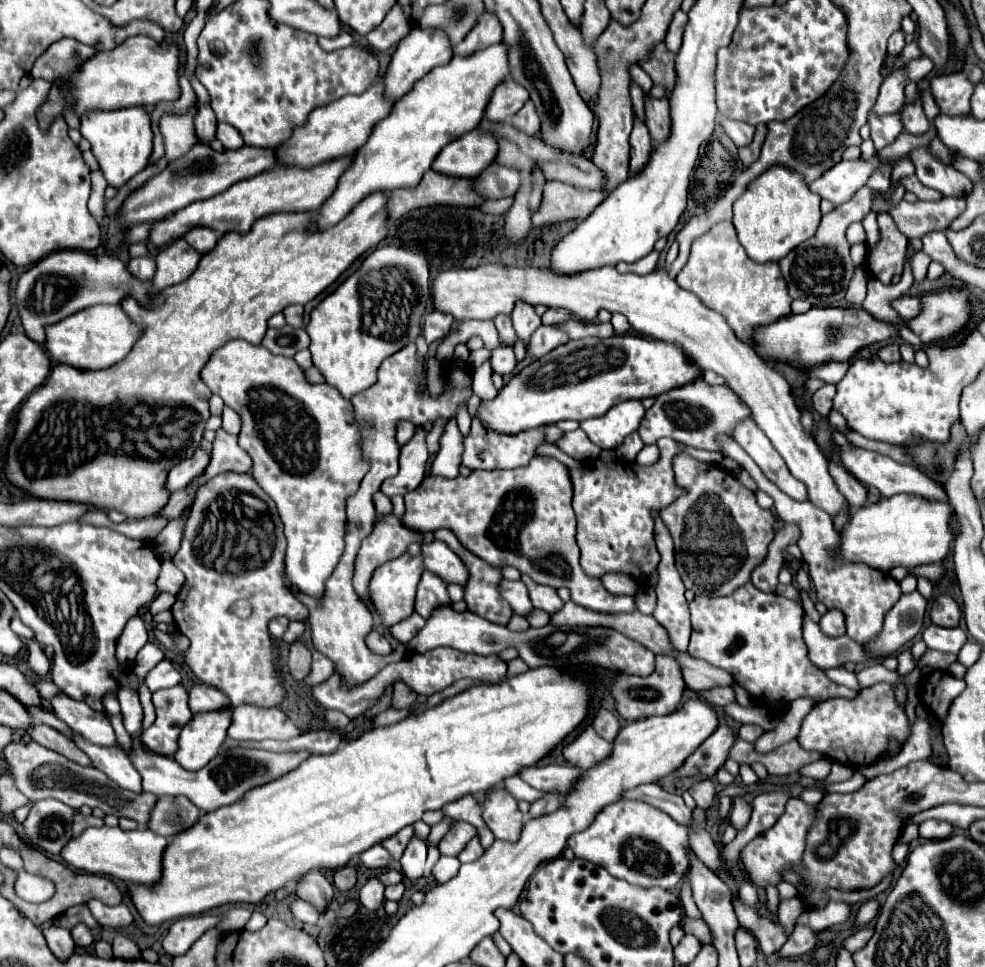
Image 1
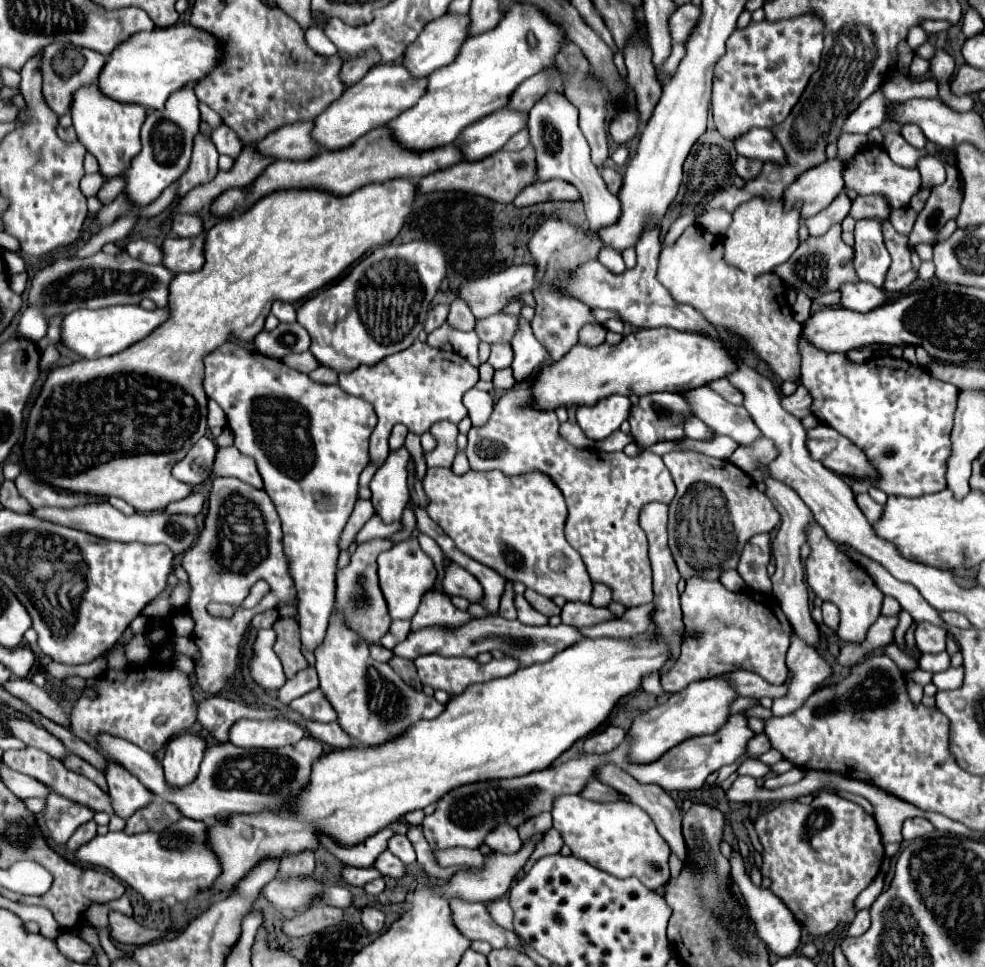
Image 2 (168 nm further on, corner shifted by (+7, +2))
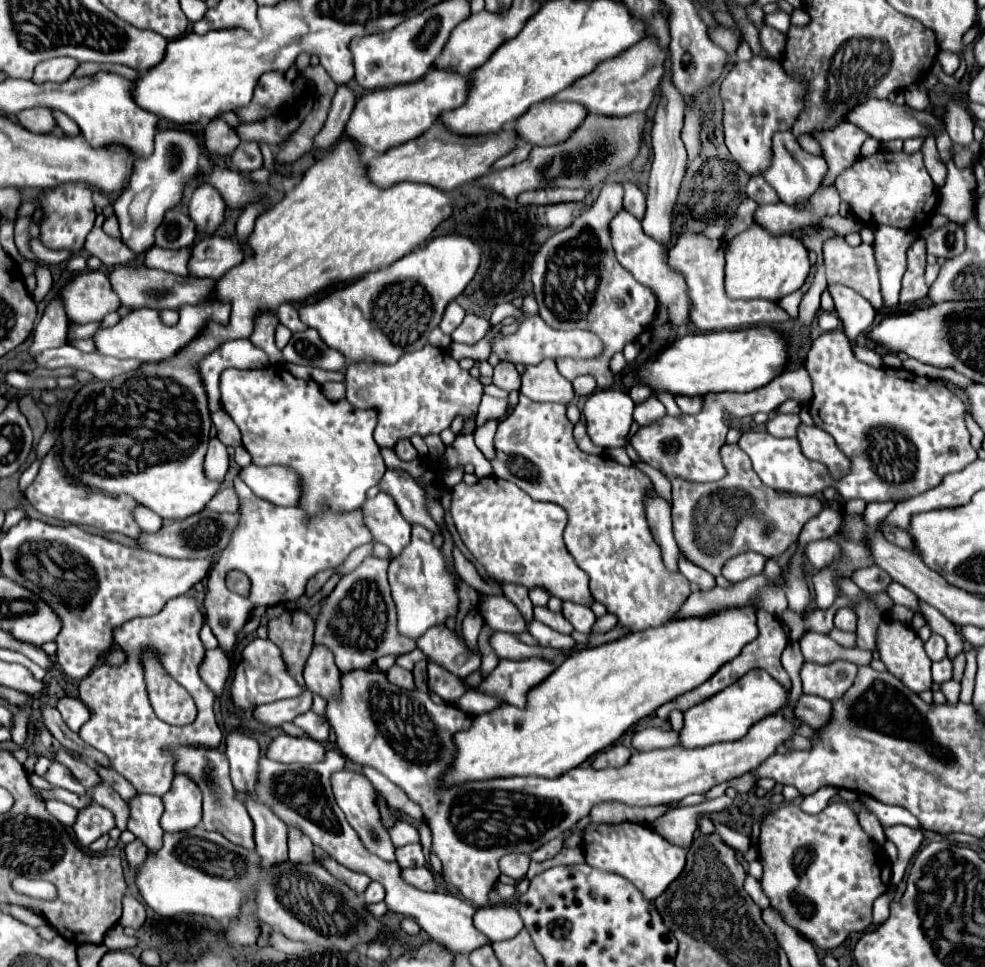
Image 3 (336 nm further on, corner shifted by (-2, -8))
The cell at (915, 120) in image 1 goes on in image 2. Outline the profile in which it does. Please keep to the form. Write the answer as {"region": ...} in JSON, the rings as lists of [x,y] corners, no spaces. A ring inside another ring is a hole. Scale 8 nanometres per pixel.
{"region":[[[904,124],[904,128],[902,128],[902,132],[900,132],[902,136],[904,136],[904,140],[908,142],[908,144],[912,144],[914,148],[924,148],[926,146],[926,136],[920,132],[920,128],[916,126],[916,124]]]}

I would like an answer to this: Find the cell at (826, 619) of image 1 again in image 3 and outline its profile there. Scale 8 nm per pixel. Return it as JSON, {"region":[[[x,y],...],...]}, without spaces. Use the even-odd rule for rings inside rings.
{"region":[[[839,608],[835,614],[835,628],[845,630],[845,632],[855,632],[857,614],[851,608]]]}

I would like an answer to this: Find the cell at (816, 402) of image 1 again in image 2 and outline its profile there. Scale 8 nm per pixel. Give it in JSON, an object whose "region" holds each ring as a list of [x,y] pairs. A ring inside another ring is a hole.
{"region":[[[798,386],[798,390],[792,394],[792,396],[784,396],[784,400],[782,400],[782,404],[784,404],[784,408],[790,412],[790,414],[794,414],[794,416],[798,416],[798,418],[804,418],[804,416],[808,416],[808,414],[812,414],[812,410],[810,410],[810,406],[812,406],[812,394],[810,394],[810,390],[806,388],[806,386]]]}

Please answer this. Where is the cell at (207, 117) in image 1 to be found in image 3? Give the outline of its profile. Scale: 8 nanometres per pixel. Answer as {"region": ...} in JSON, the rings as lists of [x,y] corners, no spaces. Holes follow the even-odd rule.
{"region":[[[205,184],[193,192],[189,202],[189,216],[197,226],[197,234],[205,236],[213,234],[221,226],[223,214],[225,214],[225,204],[215,188]]]}

